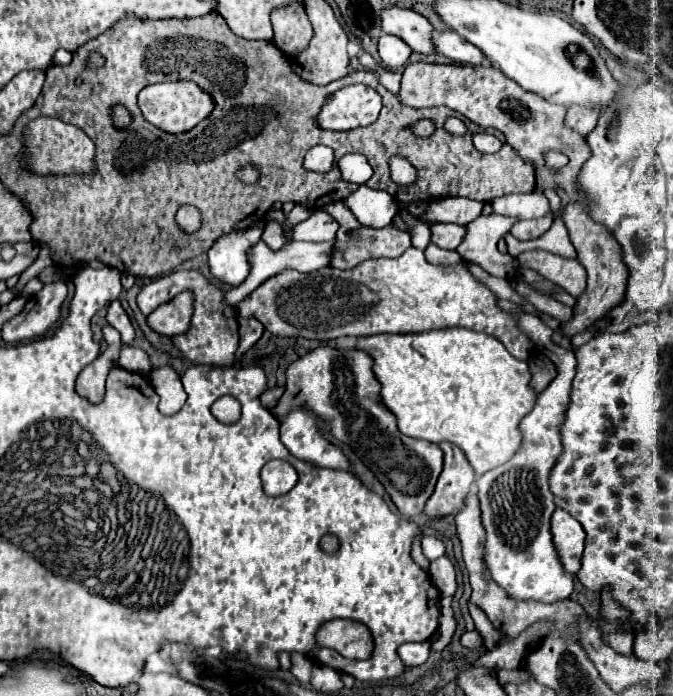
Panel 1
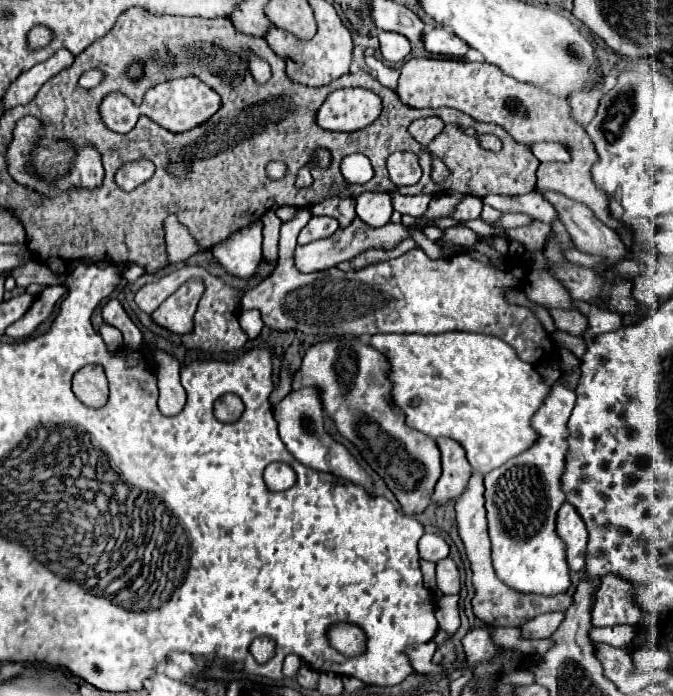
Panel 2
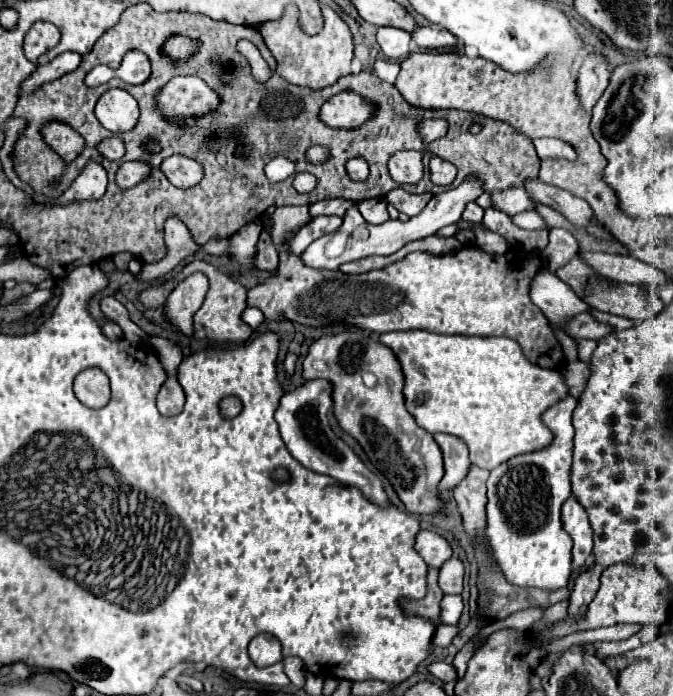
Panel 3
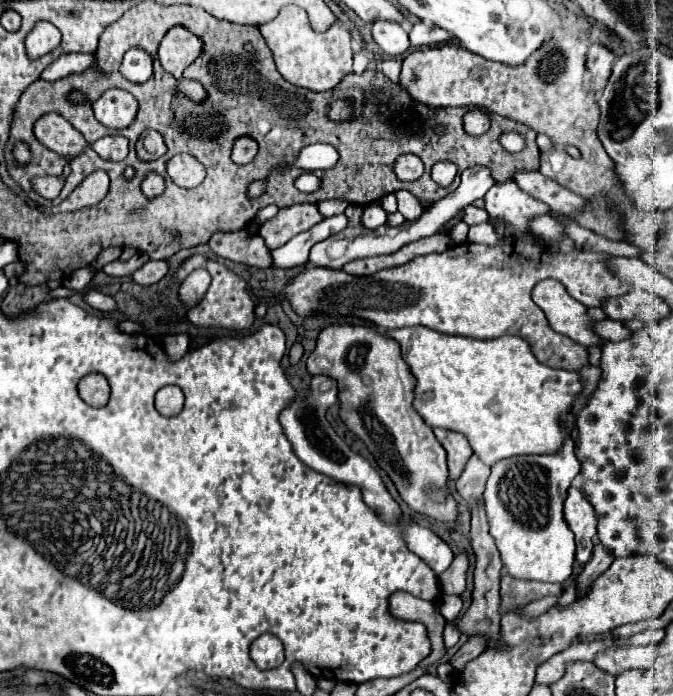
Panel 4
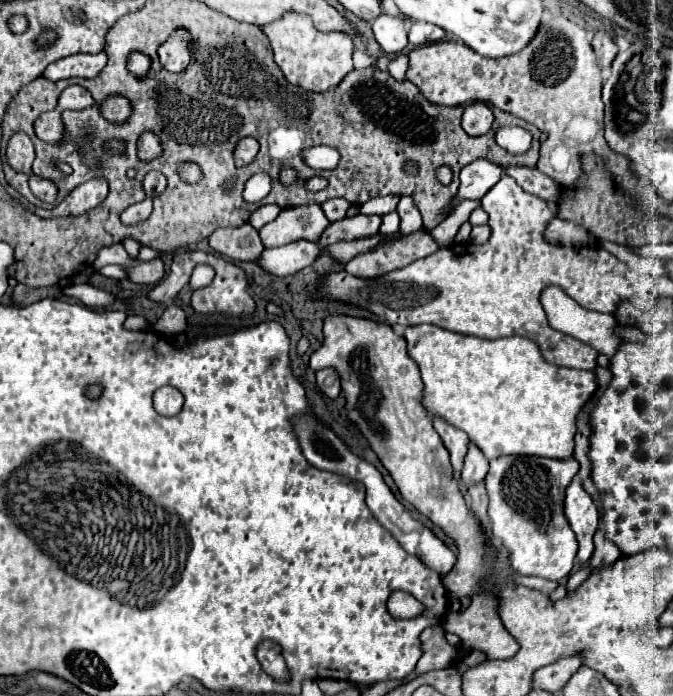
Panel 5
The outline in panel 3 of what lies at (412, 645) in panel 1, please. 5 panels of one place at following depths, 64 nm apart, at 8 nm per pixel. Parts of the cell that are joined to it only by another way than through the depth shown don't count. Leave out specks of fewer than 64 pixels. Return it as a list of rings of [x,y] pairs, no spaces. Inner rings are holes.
[[[434,662],[428,666],[430,674],[434,674],[438,680],[456,680],[456,668],[450,666],[450,664],[444,664],[444,662]]]

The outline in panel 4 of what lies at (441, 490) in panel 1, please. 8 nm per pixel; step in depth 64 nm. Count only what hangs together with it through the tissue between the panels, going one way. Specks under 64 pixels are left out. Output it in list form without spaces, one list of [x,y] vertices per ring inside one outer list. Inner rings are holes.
[[[434,428],[434,434],[436,434],[438,442],[444,446],[444,450],[448,452],[450,480],[456,480],[462,474],[468,458],[472,456],[472,448],[470,448],[468,440],[458,432],[450,432],[446,428]]]

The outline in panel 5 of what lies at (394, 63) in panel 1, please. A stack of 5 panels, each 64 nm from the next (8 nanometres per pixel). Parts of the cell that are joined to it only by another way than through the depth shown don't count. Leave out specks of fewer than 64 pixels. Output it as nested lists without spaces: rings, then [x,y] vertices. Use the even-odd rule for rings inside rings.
[[[378,16],[372,22],[372,30],[378,44],[388,54],[400,54],[408,46],[408,32],[404,28],[404,18],[400,16]]]

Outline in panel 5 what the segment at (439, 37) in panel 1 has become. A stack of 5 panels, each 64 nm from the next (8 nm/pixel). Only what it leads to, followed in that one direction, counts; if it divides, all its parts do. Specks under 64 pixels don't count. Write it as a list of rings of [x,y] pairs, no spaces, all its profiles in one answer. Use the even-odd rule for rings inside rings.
[[[414,22],[408,32],[408,40],[412,46],[424,46],[430,42],[438,42],[442,38],[444,38],[444,30],[428,22]]]

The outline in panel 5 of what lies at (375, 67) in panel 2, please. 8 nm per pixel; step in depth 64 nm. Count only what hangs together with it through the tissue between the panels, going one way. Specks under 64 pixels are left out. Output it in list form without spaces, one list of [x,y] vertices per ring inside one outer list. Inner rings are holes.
[[[398,54],[398,56],[388,64],[388,72],[390,72],[396,80],[406,80],[406,70],[408,70],[408,56],[406,56],[406,54]]]

